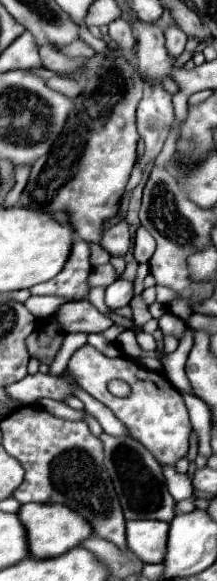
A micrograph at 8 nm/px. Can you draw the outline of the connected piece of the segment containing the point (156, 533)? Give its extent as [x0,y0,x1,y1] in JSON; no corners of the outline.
[127,521,169,563]

